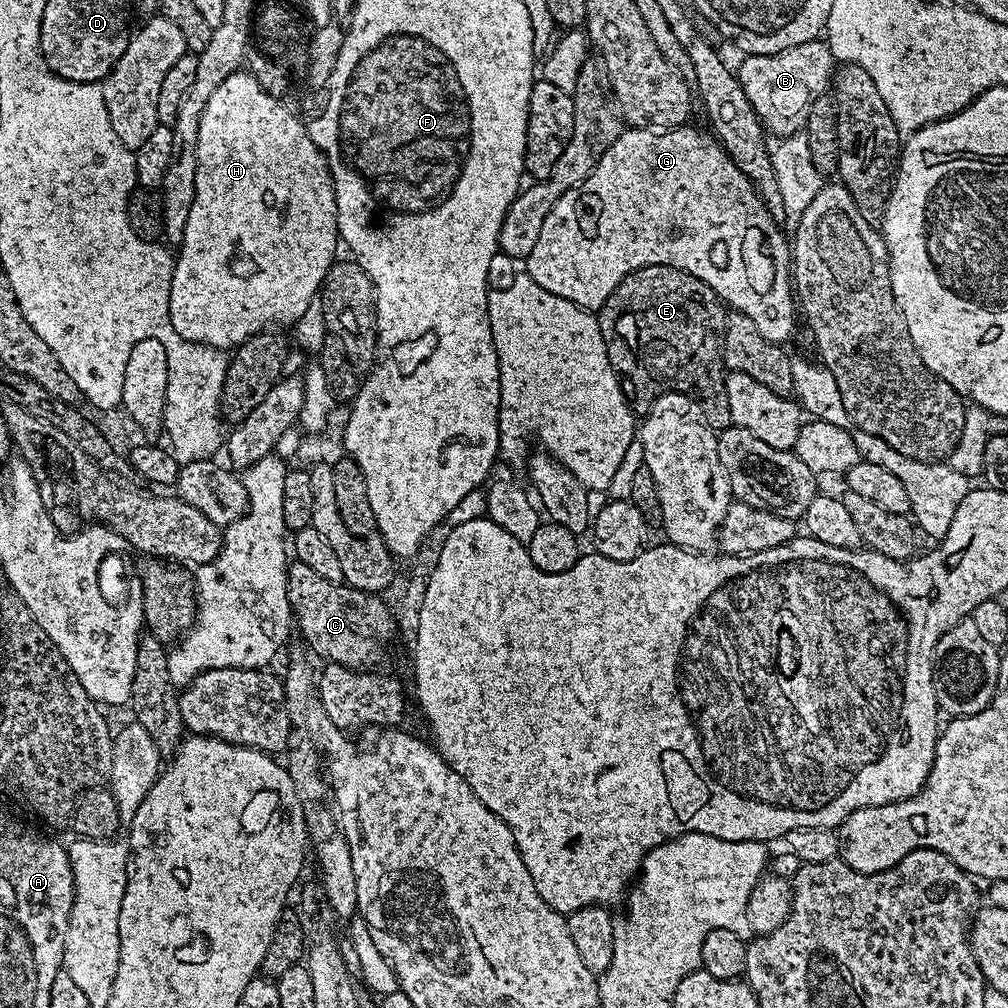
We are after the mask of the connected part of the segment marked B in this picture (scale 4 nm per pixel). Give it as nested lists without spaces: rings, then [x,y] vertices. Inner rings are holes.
[[[823,39],[811,40],[808,44],[782,50],[773,56],[745,55],[740,69],[734,75],[739,80],[750,106],[758,114],[761,124],[773,137],[797,135],[808,121],[810,106],[819,96],[829,91],[834,57],[831,48]]]

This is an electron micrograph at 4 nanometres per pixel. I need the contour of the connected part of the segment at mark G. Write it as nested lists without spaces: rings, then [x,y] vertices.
[[[685,126],[667,130],[653,130],[651,128],[624,130],[618,139],[604,151],[602,158],[594,166],[590,178],[586,178],[574,190],[562,194],[562,198],[558,198],[554,210],[550,210],[550,214],[546,214],[546,223],[542,225],[538,243],[534,245],[534,250],[530,250],[528,255],[526,274],[530,278],[534,278],[534,282],[538,282],[538,286],[542,286],[542,290],[550,290],[550,294],[566,298],[580,308],[598,310],[630,273],[638,271],[639,268],[648,268],[652,264],[665,264],[671,268],[686,270],[690,274],[694,274],[694,278],[706,282],[706,286],[713,288],[717,297],[729,309],[742,312],[748,318],[753,319],[754,324],[758,326],[758,332],[764,338],[772,344],[783,345],[784,340],[790,339],[792,331],[796,328],[796,308],[798,312],[798,304],[794,299],[794,272],[790,267],[792,254],[789,237],[787,240],[780,233],[781,225],[768,213],[768,208],[760,199],[756,187],[750,182],[750,178],[746,178],[746,174],[742,174],[742,170],[738,170],[736,163],[726,155],[724,149],[707,131],[705,131],[706,133],[699,132],[698,129],[692,127]]]

